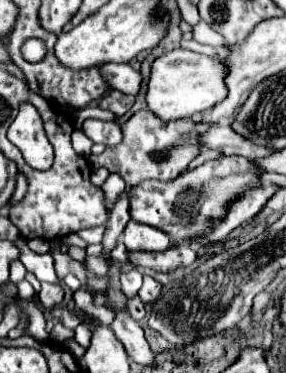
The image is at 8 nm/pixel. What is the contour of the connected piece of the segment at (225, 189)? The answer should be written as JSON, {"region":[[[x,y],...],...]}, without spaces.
{"region":[[[225,155],[221,159],[207,161],[195,169],[185,171],[177,179],[145,179],[139,185],[129,187],[127,195],[131,219],[167,233],[171,237],[171,245],[211,235],[213,223],[221,221],[223,215],[227,215],[229,201],[235,201],[241,193],[261,187],[257,173],[251,179],[247,177],[247,173],[243,171],[243,161],[247,159]]]}

